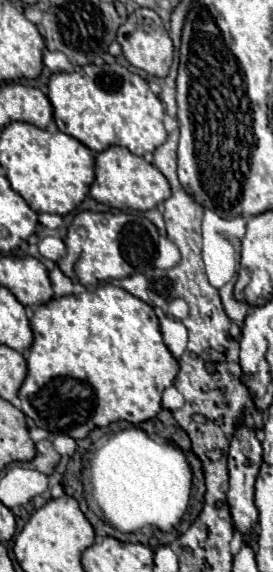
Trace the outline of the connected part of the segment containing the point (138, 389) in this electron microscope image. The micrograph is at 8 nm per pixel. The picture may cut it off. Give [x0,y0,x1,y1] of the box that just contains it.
[20,284,180,440]

